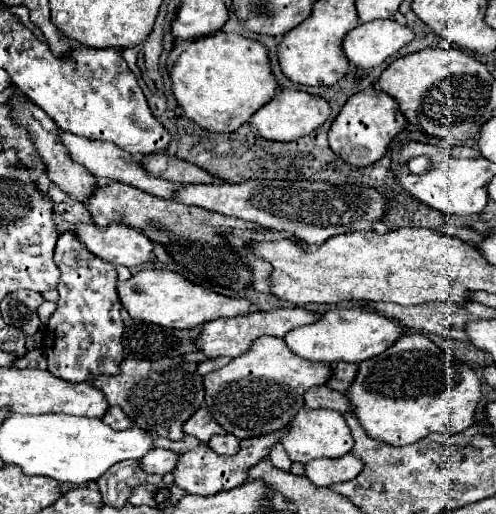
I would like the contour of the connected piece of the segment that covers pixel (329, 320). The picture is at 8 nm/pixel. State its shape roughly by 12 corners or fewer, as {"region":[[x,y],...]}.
{"region":[[343,308],[291,330],[289,348],[315,362],[363,362],[401,326]]}

